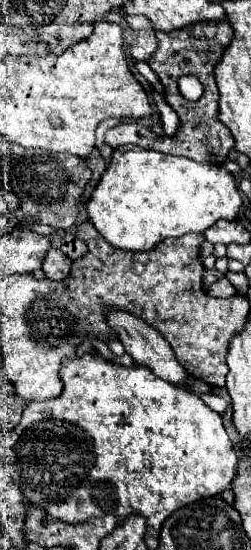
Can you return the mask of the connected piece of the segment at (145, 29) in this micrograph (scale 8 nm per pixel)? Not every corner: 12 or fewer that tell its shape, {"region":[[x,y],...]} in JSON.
{"region":[[125,16],[133,28],[129,54],[147,60],[157,50],[153,26],[143,16]]}

